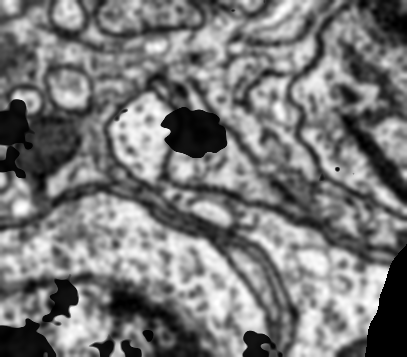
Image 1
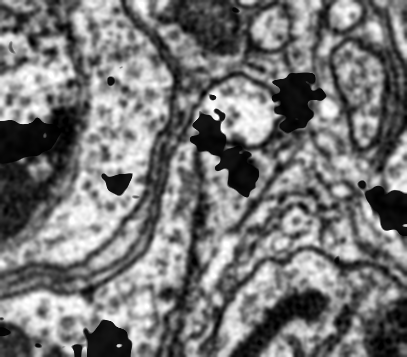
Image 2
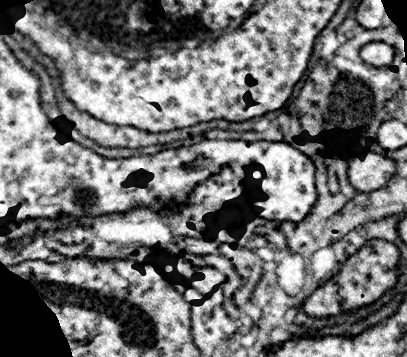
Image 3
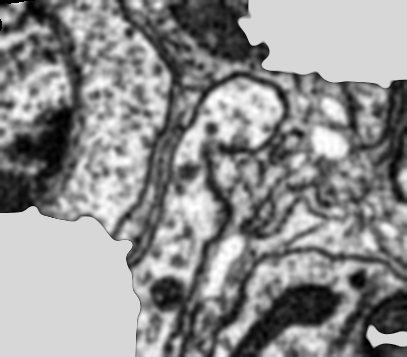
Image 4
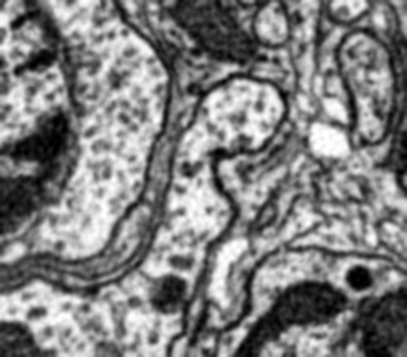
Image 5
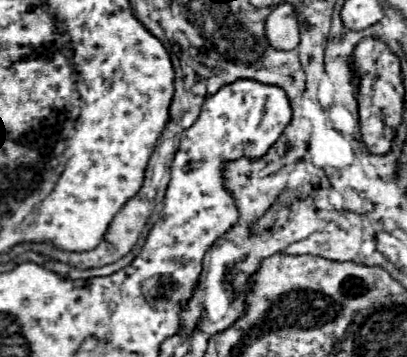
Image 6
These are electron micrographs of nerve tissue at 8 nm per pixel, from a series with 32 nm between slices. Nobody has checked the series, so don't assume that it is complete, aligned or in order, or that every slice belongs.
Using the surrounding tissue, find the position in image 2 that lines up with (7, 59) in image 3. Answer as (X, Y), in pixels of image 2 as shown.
(9, 301)

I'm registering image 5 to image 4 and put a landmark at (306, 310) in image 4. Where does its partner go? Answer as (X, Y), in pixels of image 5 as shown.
(308, 309)

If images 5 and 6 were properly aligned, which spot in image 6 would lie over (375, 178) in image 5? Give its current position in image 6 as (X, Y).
(375, 189)

